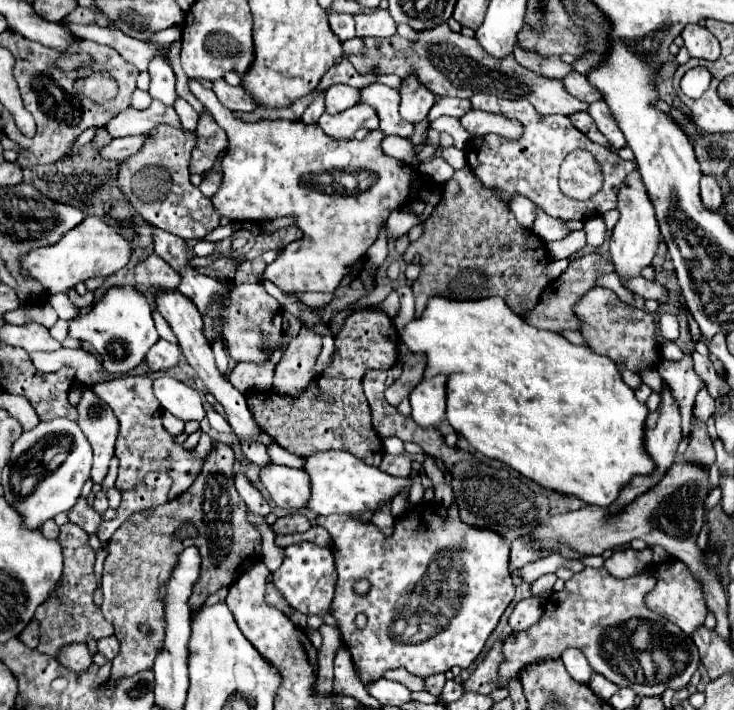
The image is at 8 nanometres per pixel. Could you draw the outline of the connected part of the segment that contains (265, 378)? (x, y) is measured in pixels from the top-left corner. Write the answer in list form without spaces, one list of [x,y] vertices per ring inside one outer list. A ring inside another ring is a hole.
[[[288,343],[282,349],[277,349],[272,355],[272,360],[263,365],[254,363],[238,363],[229,375],[231,384],[241,393],[253,389],[268,391],[272,388],[273,375],[276,364],[282,358],[282,354]]]

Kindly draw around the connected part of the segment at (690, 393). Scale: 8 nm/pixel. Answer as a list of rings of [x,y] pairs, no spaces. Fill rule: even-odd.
[[[686,354],[678,362],[662,360],[660,366],[658,366],[658,374],[662,376],[664,384],[670,388],[672,396],[678,402],[680,418],[682,418],[682,432],[686,436],[686,432],[690,428],[694,396],[704,386],[704,380],[694,372],[694,368],[692,368],[692,356],[690,354]]]

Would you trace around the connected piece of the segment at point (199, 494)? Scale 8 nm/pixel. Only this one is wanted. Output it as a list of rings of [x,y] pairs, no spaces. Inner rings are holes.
[[[214,442],[214,448],[204,460],[202,472],[182,496],[162,506],[136,512],[118,528],[118,532],[114,532],[114,538],[104,544],[108,556],[102,572],[104,602],[100,610],[114,626],[114,634],[120,640],[120,652],[112,660],[112,680],[152,668],[158,652],[162,650],[166,584],[176,566],[176,556],[188,544],[196,544],[202,556],[200,578],[188,600],[192,610],[198,610],[216,590],[232,586],[242,572],[262,560],[262,536],[258,526],[248,522],[246,504],[242,504],[242,498],[234,488],[234,462],[234,450],[228,444]],[[184,522],[194,522],[200,530],[200,538],[174,542],[174,530]],[[142,624],[150,628],[148,634],[140,630]]]

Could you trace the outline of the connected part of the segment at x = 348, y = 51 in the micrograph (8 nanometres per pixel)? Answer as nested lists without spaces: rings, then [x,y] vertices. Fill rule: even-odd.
[[[350,38],[350,40],[344,40],[344,42],[342,42],[342,50],[344,50],[346,56],[360,54],[360,52],[362,52],[362,44],[364,44],[362,38]]]

